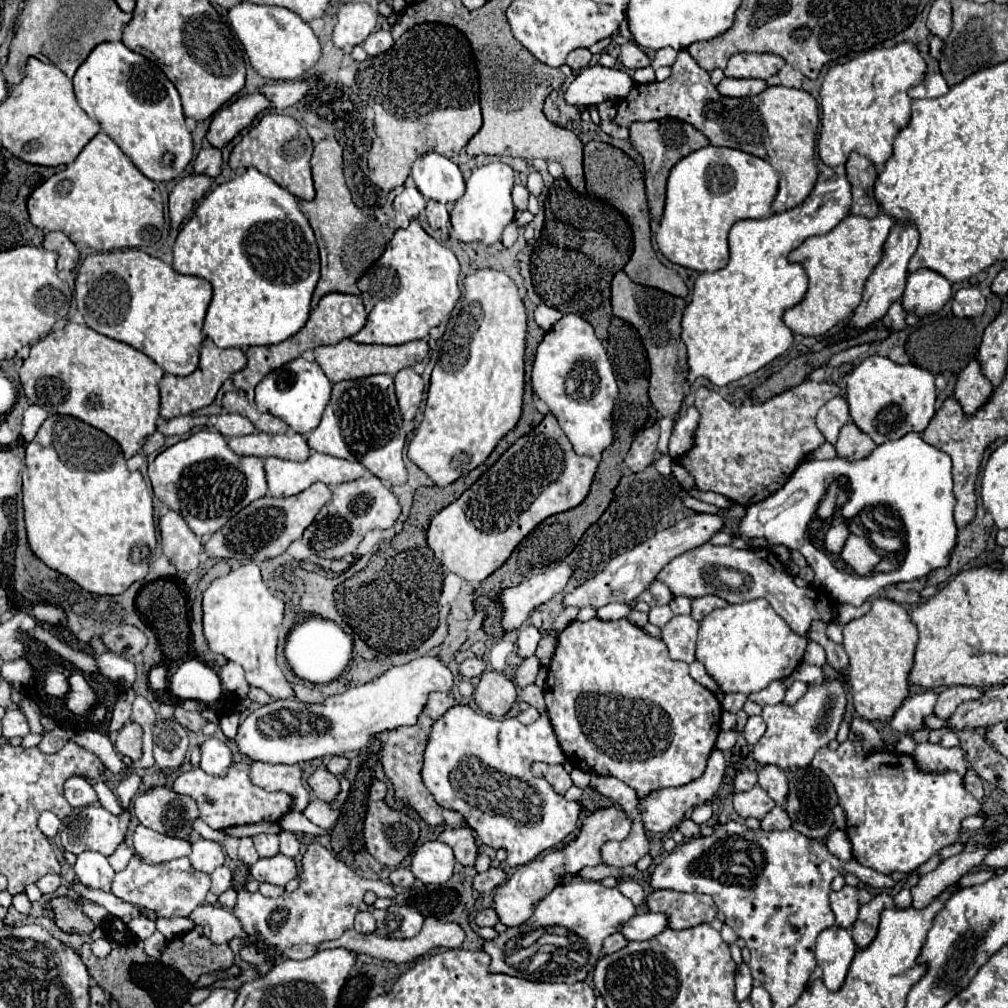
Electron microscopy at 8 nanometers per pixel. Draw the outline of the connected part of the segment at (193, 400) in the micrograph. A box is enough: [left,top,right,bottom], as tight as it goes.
[159,339,247,419]

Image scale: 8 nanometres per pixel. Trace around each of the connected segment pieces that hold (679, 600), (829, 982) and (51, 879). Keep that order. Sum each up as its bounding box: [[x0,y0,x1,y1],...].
[[669,597,691,615],[815,927,857,991],[35,875,61,895]]

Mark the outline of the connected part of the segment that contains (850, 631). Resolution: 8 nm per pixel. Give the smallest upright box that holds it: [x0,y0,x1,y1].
[843,597,917,721]

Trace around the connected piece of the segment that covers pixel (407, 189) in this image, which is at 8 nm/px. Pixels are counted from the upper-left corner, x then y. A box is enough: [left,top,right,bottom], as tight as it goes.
[393,177,427,219]

